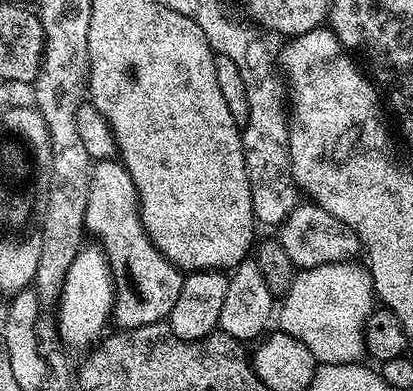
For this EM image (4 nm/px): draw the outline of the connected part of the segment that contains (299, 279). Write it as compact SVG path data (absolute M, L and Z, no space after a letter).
M351 260L339 261L336 264L299 270L292 280L290 291L282 298L284 306L281 309L279 306L279 328L294 339L306 343L306 347L310 347L320 365L355 365L365 356L364 325L368 322L369 315L374 312L374 294L372 274L363 264L356 264L358 263L353 263Z

